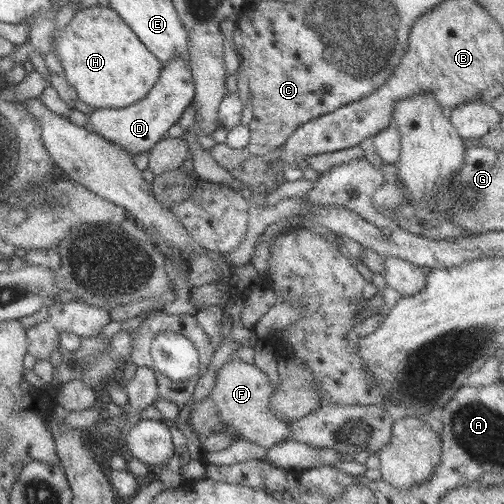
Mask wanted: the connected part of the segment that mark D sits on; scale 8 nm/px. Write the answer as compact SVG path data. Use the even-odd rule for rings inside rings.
M174 56L142 100L126 108L97 108L87 115L87 128L127 150L132 156L142 154L162 140L172 126L178 124L182 113L194 101L194 97L195 82L191 68L186 60L182 60L182 56Z

